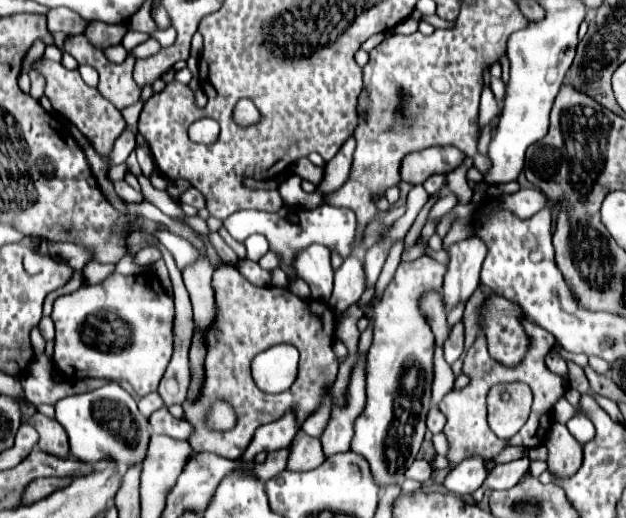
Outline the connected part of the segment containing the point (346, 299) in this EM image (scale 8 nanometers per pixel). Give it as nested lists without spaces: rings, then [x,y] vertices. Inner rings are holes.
[[[347,257],[341,263],[341,267],[335,271],[335,289],[333,289],[333,295],[329,299],[329,307],[337,315],[341,315],[353,303],[357,303],[357,299],[361,297],[363,291],[365,291],[363,265],[355,257]]]

